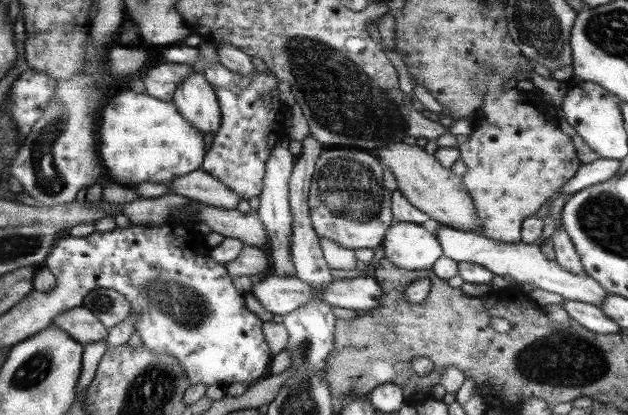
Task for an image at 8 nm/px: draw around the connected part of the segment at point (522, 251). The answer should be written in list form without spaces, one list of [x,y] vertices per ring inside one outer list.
[[[440,222],[433,223],[433,226],[435,226],[433,232],[442,243],[443,255],[454,261],[476,263],[495,275],[512,277],[518,282],[518,285],[527,283],[533,286],[534,289],[556,293],[572,302],[590,303],[590,305],[599,306],[608,297],[609,291],[597,279],[588,273],[578,275],[562,269],[556,260],[548,260],[542,254],[538,243],[527,244],[520,241],[514,245],[513,243],[487,238],[472,231],[458,231]]]

